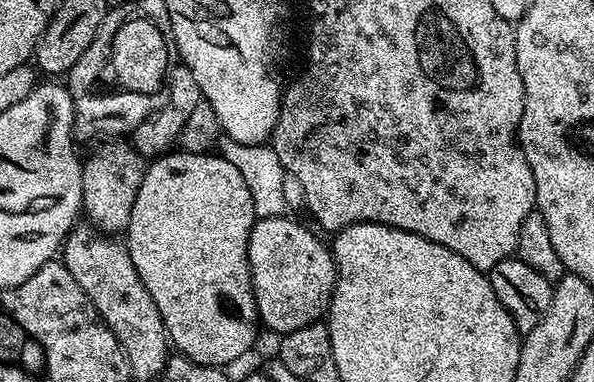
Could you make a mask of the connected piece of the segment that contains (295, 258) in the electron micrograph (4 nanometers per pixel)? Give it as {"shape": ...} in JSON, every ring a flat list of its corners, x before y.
{"shape":[[289,216,280,218,258,218,251,228,251,236,249,237,249,271,251,272,251,280,253,281,253,295,255,296,255,304,257,305,257,317,260,325,265,326,269,330,274,330,277,336,284,336,295,332,295,328,303,328,312,322,320,322,326,317,329,309,329,301,333,298,333,285,337,283,337,266,333,262,333,252,328,245,325,246,308,230,305,226,300,226,297,222,292,222]]}

